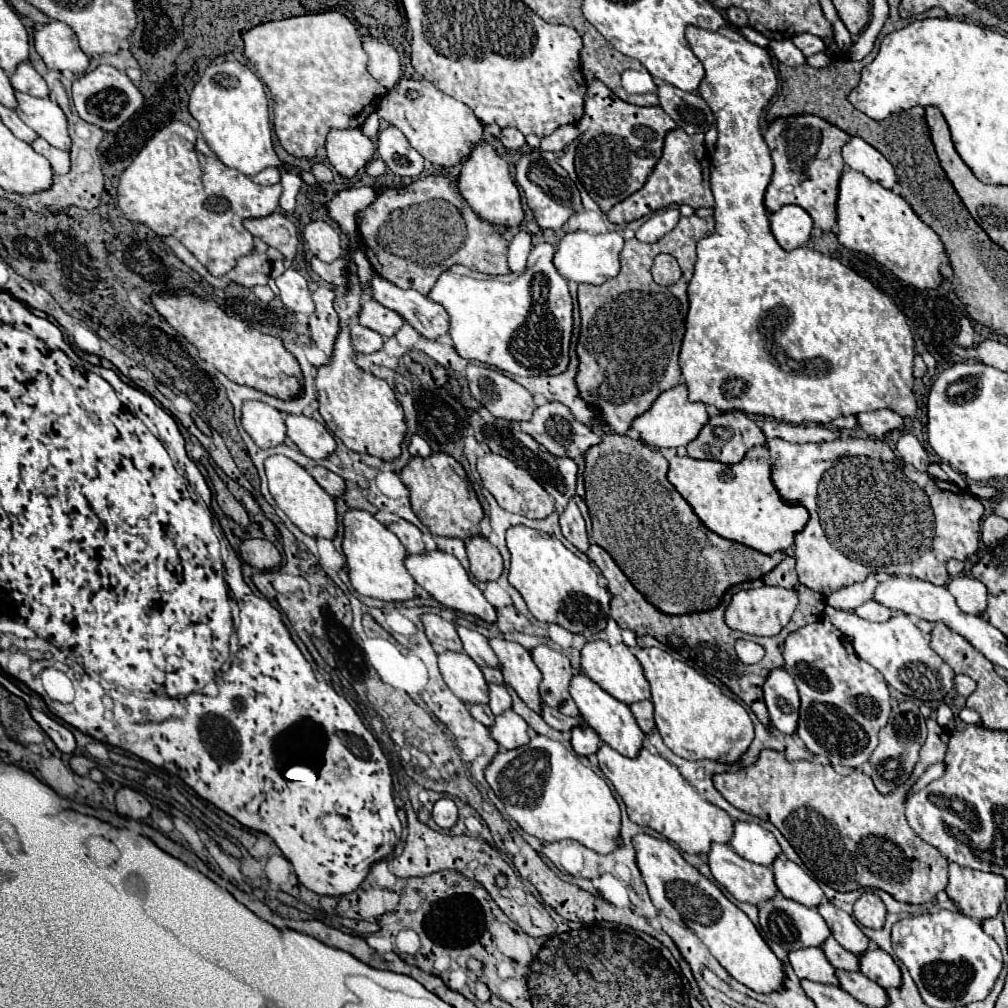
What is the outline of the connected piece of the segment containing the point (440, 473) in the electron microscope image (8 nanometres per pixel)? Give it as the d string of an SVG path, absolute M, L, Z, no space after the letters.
M438 452L428 458L412 458L400 472L400 480L410 490L414 514L432 534L466 540L480 534L480 520L484 518L484 510L474 488L456 470L462 470L460 464L450 454Z

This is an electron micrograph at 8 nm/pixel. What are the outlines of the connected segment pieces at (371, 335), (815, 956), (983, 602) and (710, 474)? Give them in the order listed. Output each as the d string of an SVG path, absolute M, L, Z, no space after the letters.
M356 320L350 322L350 336L352 336L352 348L360 354L372 354L382 348L384 338L376 334L374 330L360 326Z
M800 948L790 952L790 964L798 978L840 986L840 982L836 982L836 968L828 962L822 948Z
M958 576L948 584L948 590L956 598L956 604L962 612L984 616L988 606L988 590L980 580Z
M766 446L750 448L744 460L732 466L716 460L674 456L668 470L668 480L688 500L708 530L722 538L746 544L762 554L790 548L794 544L794 534L800 532L810 518L804 506L790 504L780 498L770 476L772 464Z

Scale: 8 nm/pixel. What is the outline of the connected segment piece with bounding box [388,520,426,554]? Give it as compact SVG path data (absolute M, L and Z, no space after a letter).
M398 522L398 524L388 524L388 528L400 538L400 542L406 546L408 554L424 554L426 546L422 542L422 532L410 524L410 522Z

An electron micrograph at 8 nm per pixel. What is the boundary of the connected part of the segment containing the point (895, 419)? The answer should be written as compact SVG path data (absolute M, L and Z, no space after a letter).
M876 410L876 412L862 412L858 414L858 426L864 432L892 432L904 424L902 416L892 410Z

